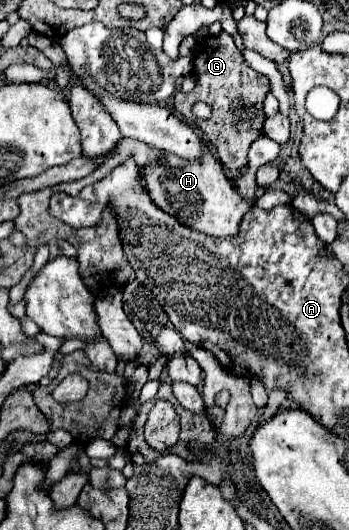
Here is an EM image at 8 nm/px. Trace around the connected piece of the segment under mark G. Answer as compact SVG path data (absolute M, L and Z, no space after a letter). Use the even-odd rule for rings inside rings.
M222 31L218 37L206 37L206 41L200 43L194 57L194 77L196 87L190 93L174 93L174 111L184 115L190 125L198 127L206 135L224 167L232 171L246 167L246 153L250 145L262 135L262 123L266 119L262 101L270 91L268 79L248 65L248 61L236 49L234 39L226 31ZM196 101L206 101L212 107L212 117L208 121L196 119L192 115L190 109Z

